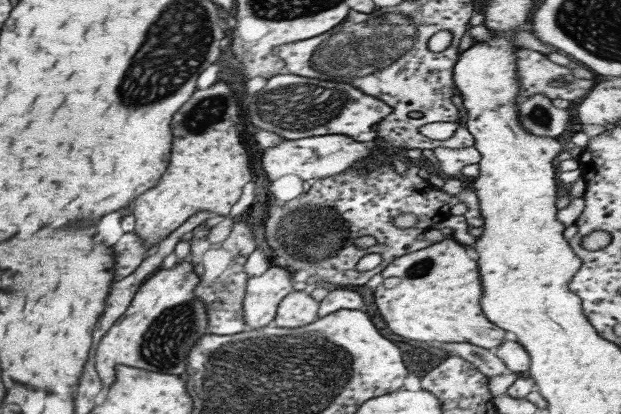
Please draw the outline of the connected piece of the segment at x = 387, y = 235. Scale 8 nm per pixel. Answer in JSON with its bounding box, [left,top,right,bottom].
[264,164,482,288]

